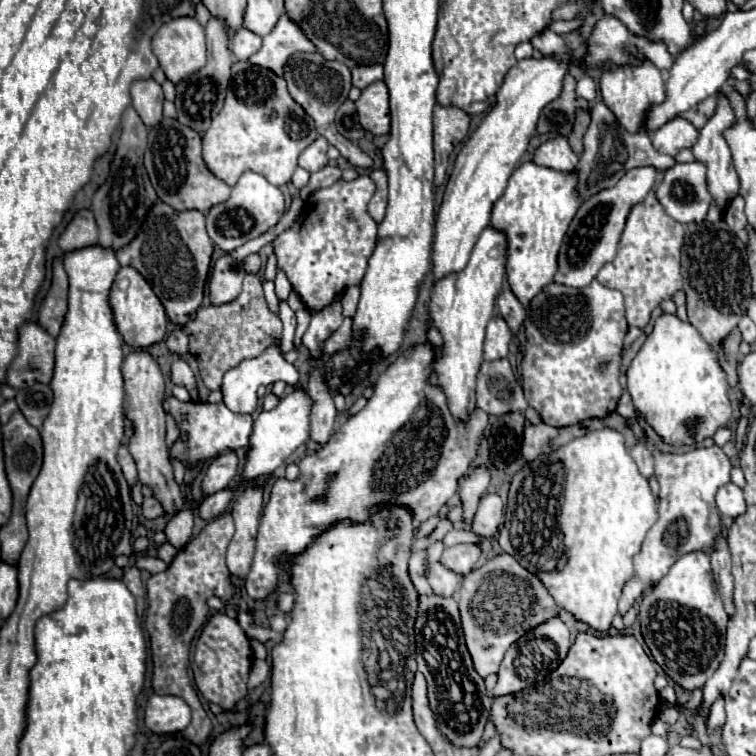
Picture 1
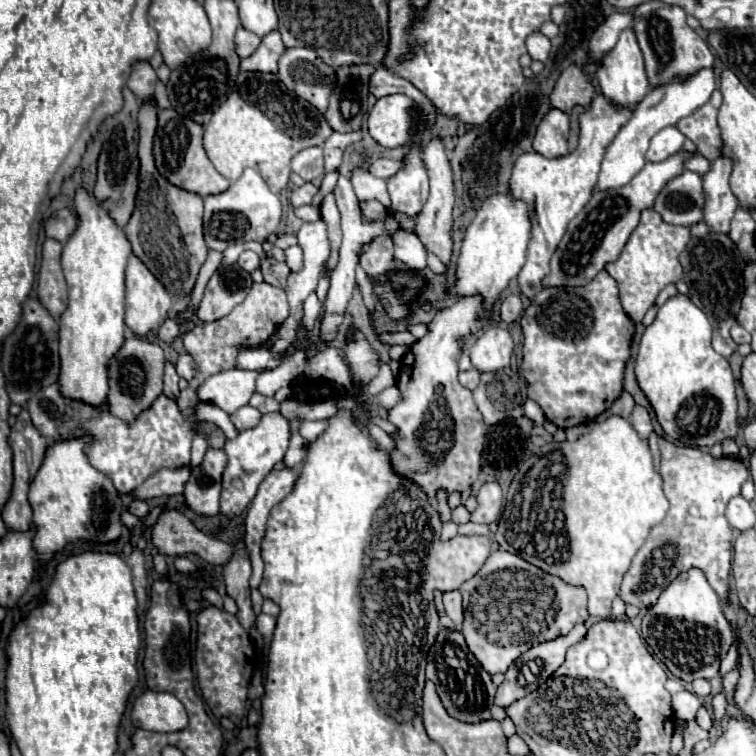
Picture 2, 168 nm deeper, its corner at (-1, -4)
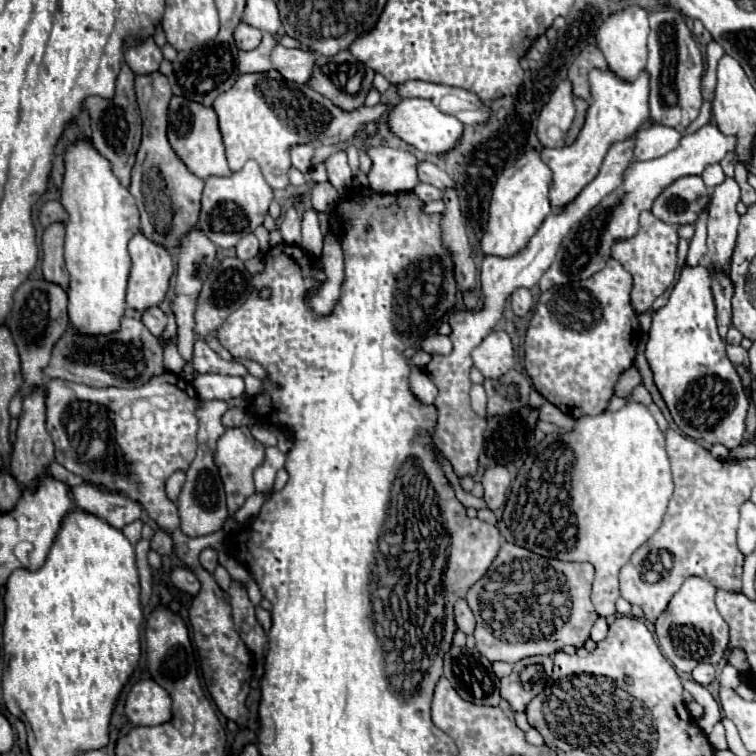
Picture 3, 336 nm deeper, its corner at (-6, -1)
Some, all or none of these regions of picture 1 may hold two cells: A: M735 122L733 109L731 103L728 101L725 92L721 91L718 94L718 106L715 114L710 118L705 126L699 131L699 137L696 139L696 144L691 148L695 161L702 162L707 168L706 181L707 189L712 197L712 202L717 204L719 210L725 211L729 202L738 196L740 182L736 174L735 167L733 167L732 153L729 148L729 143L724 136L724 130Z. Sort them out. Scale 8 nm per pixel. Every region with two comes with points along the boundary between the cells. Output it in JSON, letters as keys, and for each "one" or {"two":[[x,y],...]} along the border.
{"A":"one"}

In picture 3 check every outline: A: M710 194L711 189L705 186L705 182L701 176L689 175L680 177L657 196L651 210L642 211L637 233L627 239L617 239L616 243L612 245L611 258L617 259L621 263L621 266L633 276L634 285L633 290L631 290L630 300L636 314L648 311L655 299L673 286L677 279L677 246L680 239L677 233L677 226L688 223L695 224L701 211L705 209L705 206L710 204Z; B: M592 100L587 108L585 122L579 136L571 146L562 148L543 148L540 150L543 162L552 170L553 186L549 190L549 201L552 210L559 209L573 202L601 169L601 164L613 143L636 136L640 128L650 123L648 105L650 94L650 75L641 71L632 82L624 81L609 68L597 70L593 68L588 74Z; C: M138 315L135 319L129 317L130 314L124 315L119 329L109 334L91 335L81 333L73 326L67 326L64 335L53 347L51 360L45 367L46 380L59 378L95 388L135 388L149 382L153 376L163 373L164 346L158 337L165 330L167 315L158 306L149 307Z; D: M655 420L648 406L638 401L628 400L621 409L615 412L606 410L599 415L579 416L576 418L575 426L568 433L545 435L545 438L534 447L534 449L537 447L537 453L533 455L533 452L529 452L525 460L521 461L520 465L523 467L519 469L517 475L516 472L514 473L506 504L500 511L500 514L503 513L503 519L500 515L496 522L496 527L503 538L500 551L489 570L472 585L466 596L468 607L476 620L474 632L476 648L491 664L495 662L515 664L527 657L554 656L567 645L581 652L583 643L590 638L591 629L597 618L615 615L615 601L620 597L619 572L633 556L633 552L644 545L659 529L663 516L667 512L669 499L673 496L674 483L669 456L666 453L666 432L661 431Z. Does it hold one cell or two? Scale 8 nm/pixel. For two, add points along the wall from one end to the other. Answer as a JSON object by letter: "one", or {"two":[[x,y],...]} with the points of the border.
{"A":{"two":[[650,212],[664,222],[676,226]]},"B":"one","C":{"two":[[139,316],[141,322],[157,337]]},"D":{"two":[[503,541],[516,543],[546,557],[590,562],[594,576],[589,599],[600,615]]}}

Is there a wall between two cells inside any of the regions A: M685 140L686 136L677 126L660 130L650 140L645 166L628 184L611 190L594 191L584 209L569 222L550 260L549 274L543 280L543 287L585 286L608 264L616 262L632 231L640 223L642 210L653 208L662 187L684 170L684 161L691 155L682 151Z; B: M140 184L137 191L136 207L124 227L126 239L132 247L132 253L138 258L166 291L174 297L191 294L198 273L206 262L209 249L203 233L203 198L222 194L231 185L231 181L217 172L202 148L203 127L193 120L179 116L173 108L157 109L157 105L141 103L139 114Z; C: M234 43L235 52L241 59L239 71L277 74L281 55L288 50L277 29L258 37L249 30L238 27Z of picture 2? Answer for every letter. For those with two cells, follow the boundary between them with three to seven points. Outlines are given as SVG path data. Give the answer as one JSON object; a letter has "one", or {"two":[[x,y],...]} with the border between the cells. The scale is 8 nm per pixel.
{"A":{"two":[[681,151],[673,153],[660,161],[646,161]]},"B":{"two":[[157,109],[152,138],[156,169],[173,185],[197,193],[202,198]]},"C":{"two":[[261,37],[260,43],[255,50],[250,55],[241,59]]}}

